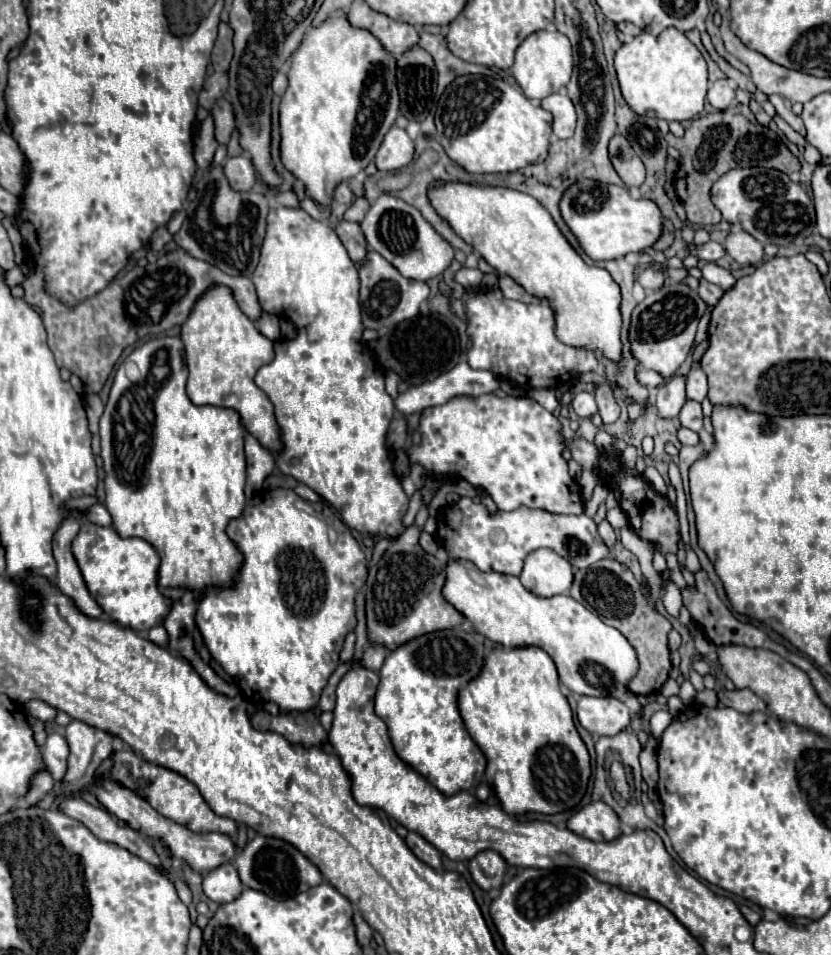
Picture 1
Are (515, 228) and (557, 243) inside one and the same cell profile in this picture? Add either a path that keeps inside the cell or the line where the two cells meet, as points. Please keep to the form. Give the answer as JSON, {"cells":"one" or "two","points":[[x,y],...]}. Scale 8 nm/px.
{"cells":"one","points":[[542,247]]}

